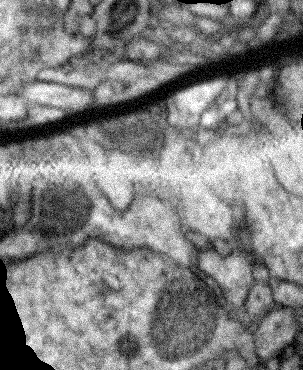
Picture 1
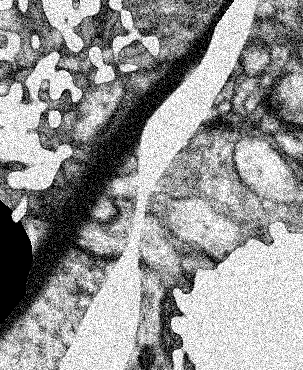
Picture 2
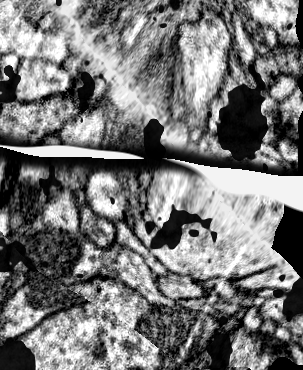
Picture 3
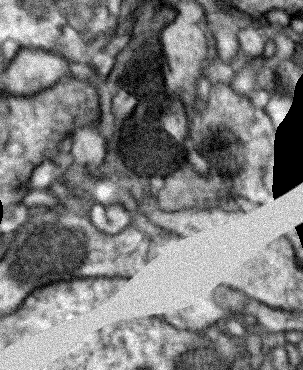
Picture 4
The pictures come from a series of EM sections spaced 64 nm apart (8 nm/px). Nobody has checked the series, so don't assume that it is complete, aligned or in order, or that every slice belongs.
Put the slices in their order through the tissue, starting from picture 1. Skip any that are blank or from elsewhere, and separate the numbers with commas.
1, 2, 3, 4

